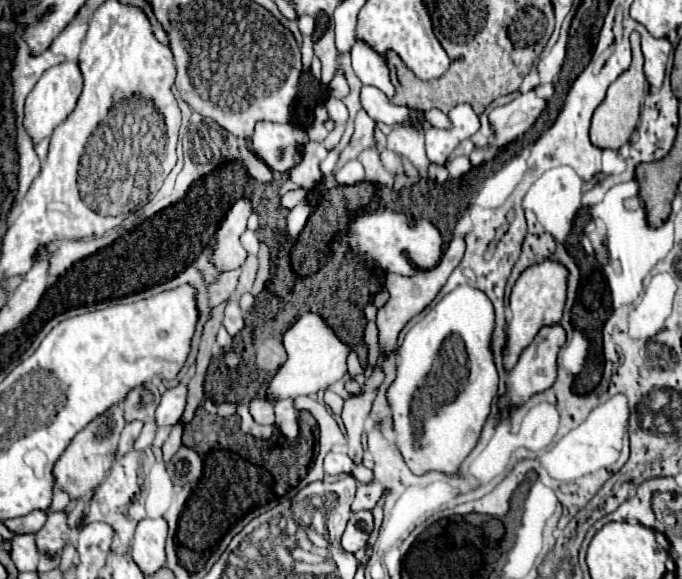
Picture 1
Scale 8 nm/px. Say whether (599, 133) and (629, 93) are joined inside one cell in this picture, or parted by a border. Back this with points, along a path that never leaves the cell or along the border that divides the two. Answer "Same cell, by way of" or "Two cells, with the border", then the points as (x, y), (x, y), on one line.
Same cell, by way of (615, 115)

